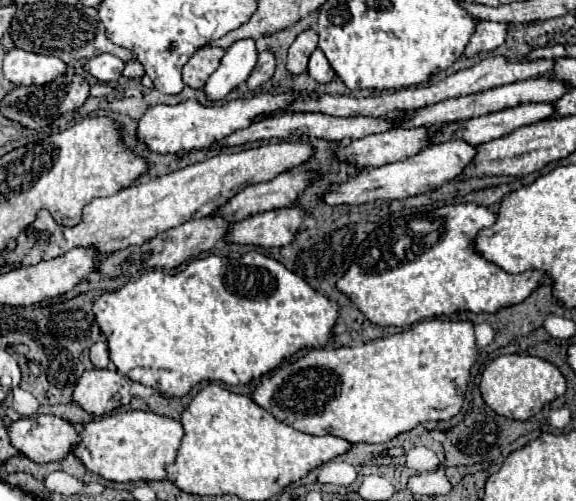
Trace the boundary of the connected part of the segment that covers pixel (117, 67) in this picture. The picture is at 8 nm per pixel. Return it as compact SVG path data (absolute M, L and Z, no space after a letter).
M100 54L88 62L88 74L102 84L114 84L122 76L124 62L112 54Z

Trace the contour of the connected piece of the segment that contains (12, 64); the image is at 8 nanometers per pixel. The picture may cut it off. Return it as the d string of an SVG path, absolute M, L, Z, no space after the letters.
M12 48L4 56L4 76L16 86L48 84L66 72L66 64L56 56L42 56Z

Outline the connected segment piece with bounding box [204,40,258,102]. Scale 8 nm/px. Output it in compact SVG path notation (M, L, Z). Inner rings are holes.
M238 40L234 42L224 58L220 60L218 70L206 80L204 94L210 102L218 102L226 98L228 92L232 92L238 84L246 82L252 68L256 66L258 52L254 48L254 40Z

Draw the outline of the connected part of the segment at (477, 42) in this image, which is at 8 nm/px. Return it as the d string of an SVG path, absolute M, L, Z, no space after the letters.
M482 20L476 24L476 32L472 34L472 38L464 50L464 56L470 58L478 52L492 52L504 44L504 38L506 38L506 24Z

